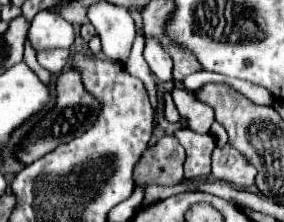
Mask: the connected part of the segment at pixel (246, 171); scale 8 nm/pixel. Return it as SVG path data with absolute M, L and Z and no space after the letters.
M225 146L225 148L215 148L213 150L213 176L217 180L223 180L235 188L251 188L253 178L257 170L249 160L235 148Z

